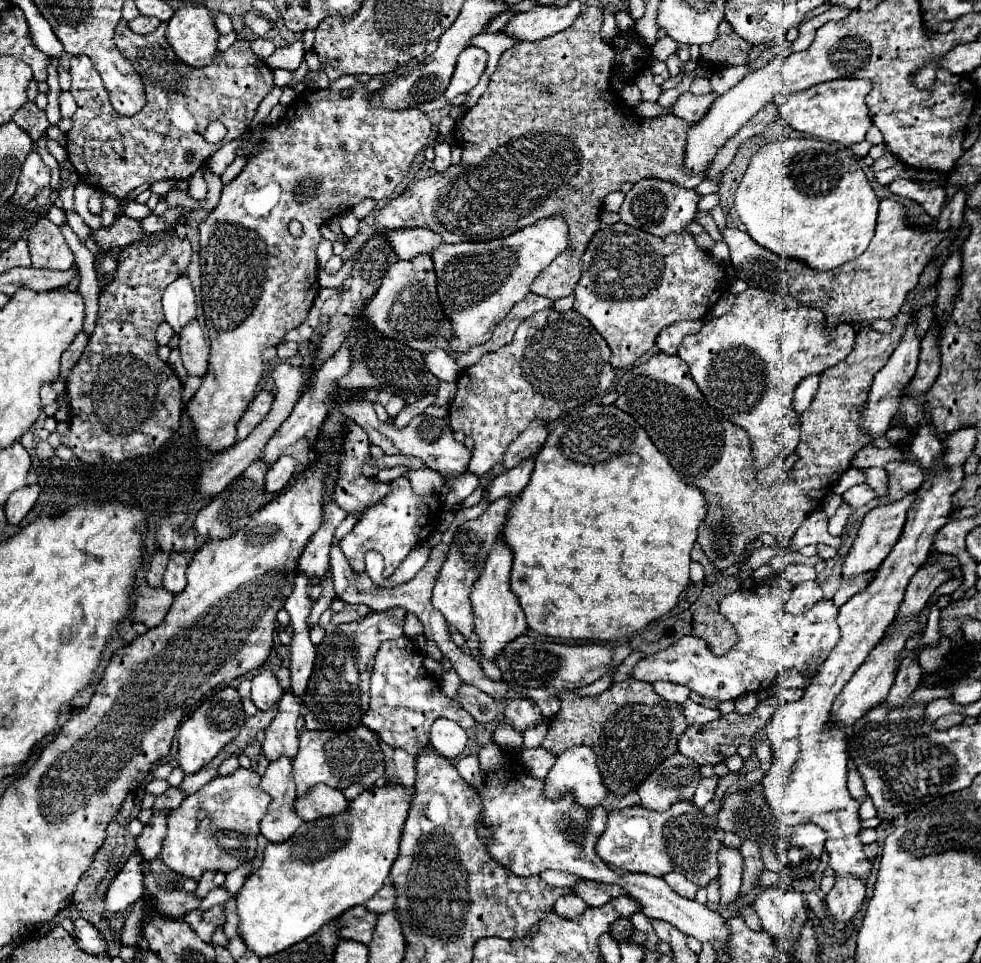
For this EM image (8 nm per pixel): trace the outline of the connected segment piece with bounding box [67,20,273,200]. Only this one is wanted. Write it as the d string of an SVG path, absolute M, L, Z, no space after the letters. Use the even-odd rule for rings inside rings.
M121 20L121 24L117 24L117 28L115 28L115 44L125 54L125 58L133 64L133 68L139 72L145 92L147 92L147 104L143 106L141 112L137 112L131 118L119 116L113 110L113 106L109 106L109 96L101 82L101 76L97 74L97 70L93 68L93 64L87 56L75 56L71 60L71 68L69 68L69 72L73 76L71 94L77 102L77 112L71 118L73 128L67 132L69 160L75 166L81 182L91 184L95 188L103 188L121 200L133 188L137 188L141 184L151 184L155 180L187 180L223 144L231 142L233 138L237 138L245 132L245 128L255 118L259 102L273 90L271 70L267 70L267 64L251 52L247 40L243 40L243 38L235 40L233 46L229 46L225 52L219 52L215 56L215 60L203 68L189 68L183 62L179 62L177 56L173 54L171 46L165 38L165 28L167 28L167 24L161 22L155 32L145 34L145 36L135 34L127 26L125 20ZM213 120L223 122L227 128L227 136L217 144L209 144L203 136L207 124ZM187 154L193 154L193 158L185 160Z

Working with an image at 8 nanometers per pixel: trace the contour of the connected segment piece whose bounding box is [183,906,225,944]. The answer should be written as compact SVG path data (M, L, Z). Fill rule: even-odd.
M213 906L207 912L195 908L191 912L187 912L183 916L183 920L193 928L193 932L207 944L211 944L211 936L215 932L217 926L225 924L225 914L223 914L223 906Z

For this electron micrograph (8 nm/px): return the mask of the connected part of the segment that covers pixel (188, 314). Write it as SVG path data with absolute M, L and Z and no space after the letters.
M179 276L173 284L167 286L165 294L163 294L163 312L165 312L165 320L171 324L171 328L179 334L181 328L193 320L197 314L197 298L195 298L195 290L191 286L189 276Z

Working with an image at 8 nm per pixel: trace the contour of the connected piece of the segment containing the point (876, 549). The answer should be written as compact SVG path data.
M909 494L905 496L905 500L897 500L897 502L889 502L885 506L877 506L873 508L871 512L867 512L867 516L863 518L861 522L861 528L857 532L857 538L845 558L845 564L843 564L843 578L851 578L851 576L857 576L857 574L865 574L869 570L875 570L877 566L881 566L881 562L885 560L885 556L891 552L891 548L895 546L895 542L899 540L901 536L901 530L903 530L903 524L905 524L905 514L909 510L909 506L913 504L915 500L915 494Z

